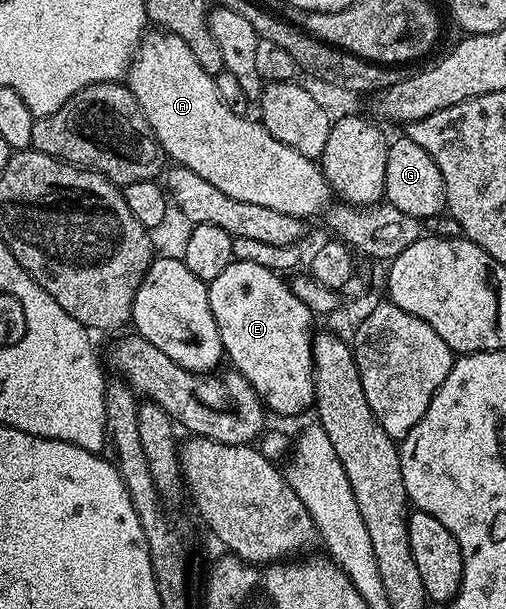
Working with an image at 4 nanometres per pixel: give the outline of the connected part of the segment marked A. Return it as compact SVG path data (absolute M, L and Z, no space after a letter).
M167 31L145 32L138 55L133 57L132 68L126 74L126 84L140 104L142 115L146 123L150 123L165 154L175 164L194 171L194 175L202 175L206 183L214 183L218 191L226 191L230 199L258 203L262 207L282 211L282 215L305 219L316 217L320 212L321 216L329 208L334 192L319 164L313 158L286 147L286 143L278 143L278 139L274 139L274 135L270 135L270 131L266 131L259 120L247 121L247 116L230 111L230 107L226 107L218 95L215 76L207 73L202 63L194 59L194 51L190 51L190 47L186 47L178 35Z

